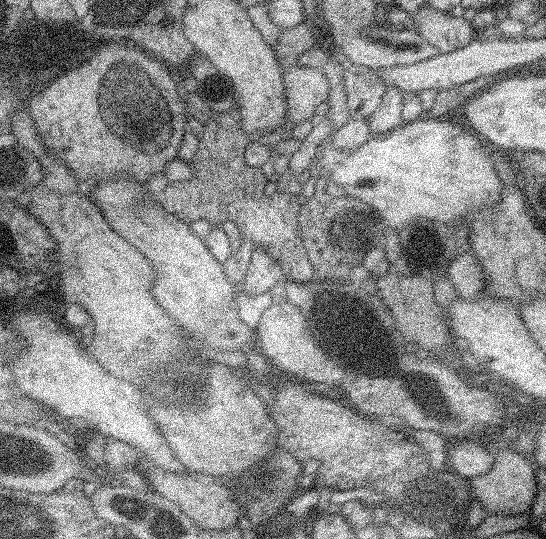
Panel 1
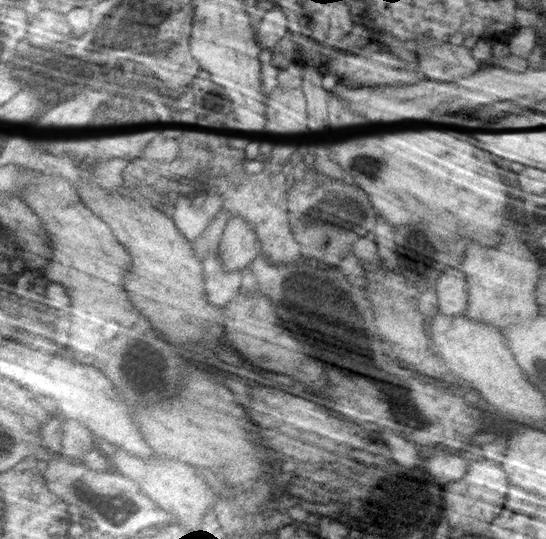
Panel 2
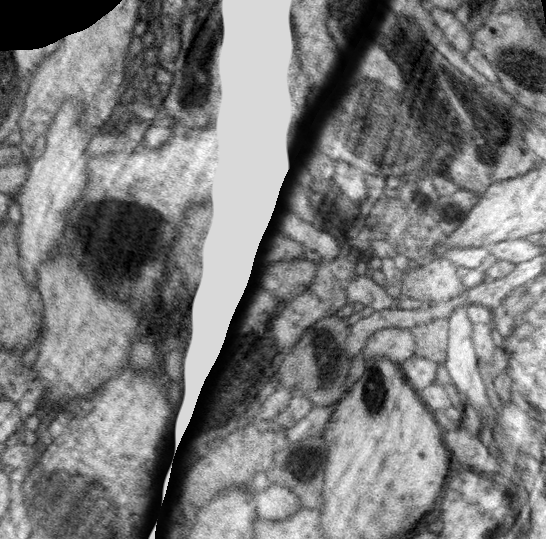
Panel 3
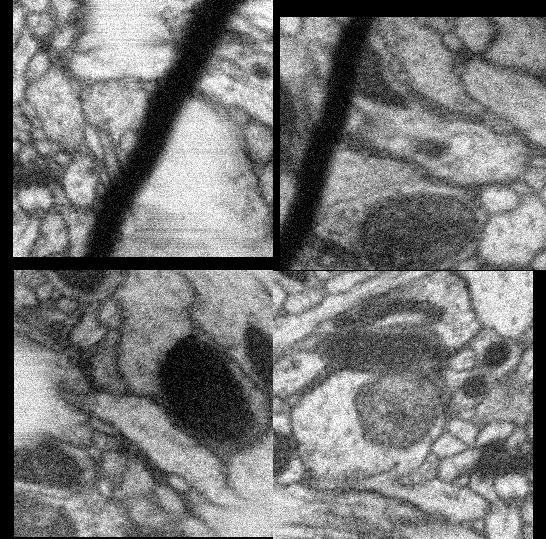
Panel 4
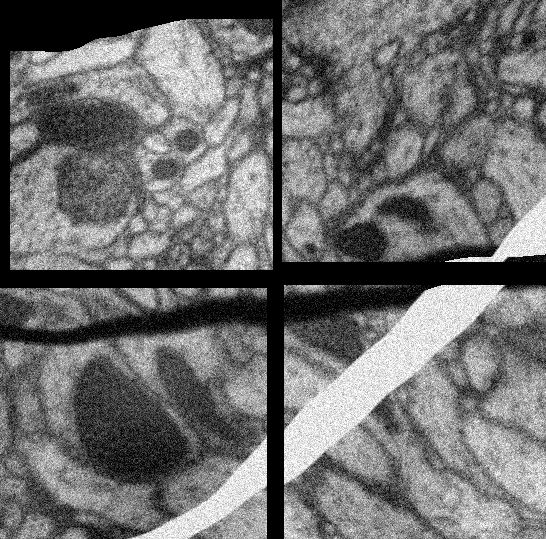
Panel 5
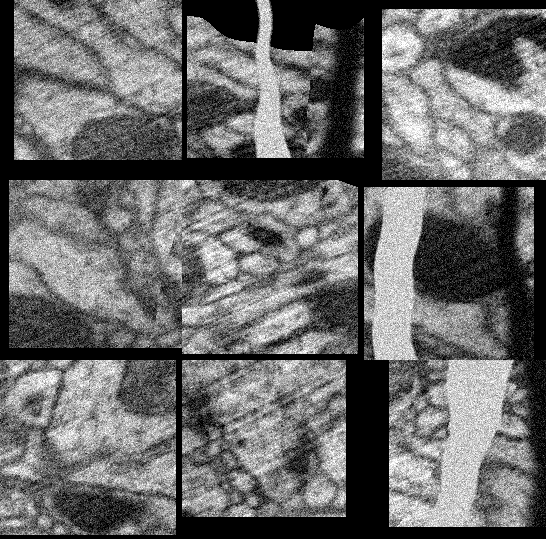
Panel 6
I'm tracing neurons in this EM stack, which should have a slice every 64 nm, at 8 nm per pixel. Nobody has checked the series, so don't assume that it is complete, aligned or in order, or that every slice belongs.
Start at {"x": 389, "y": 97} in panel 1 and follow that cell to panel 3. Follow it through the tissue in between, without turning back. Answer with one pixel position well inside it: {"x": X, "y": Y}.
{"x": 417, "y": 373}

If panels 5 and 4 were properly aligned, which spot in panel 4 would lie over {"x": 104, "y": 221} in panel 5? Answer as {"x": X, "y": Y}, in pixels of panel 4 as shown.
{"x": 407, "y": 451}

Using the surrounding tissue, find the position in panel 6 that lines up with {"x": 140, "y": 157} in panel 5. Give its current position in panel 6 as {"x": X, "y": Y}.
{"x": 226, "y": 141}

